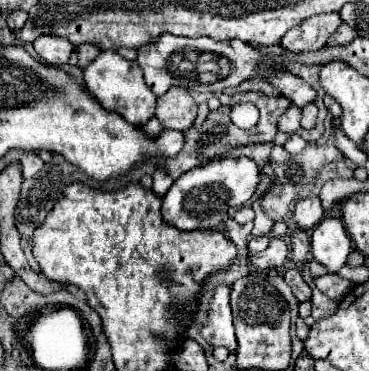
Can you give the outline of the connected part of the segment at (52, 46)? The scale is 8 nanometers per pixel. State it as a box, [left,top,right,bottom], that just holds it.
[34,36,74,66]

